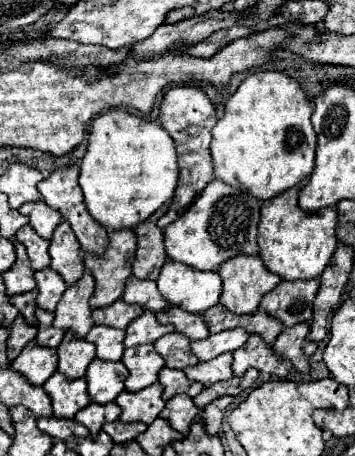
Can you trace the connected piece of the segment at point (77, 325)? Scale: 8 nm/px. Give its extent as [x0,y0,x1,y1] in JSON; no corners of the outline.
[54,272,94,338]

